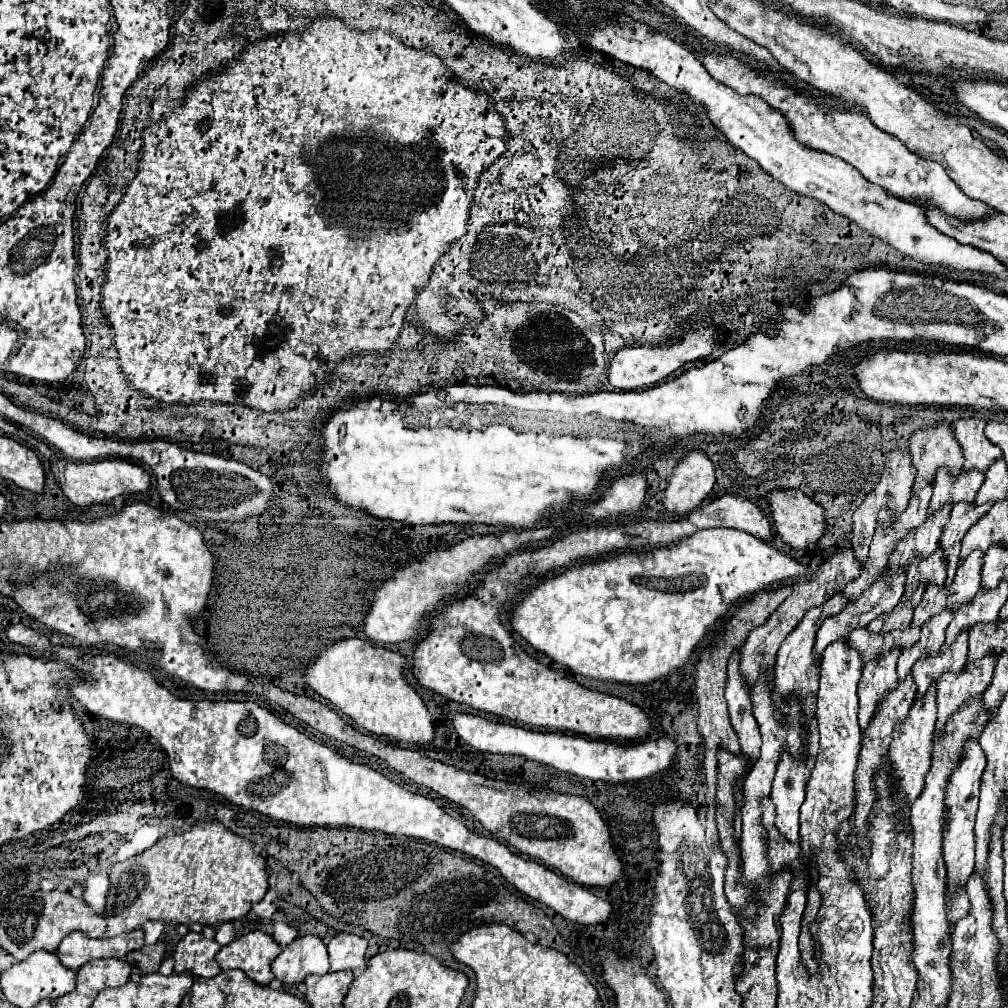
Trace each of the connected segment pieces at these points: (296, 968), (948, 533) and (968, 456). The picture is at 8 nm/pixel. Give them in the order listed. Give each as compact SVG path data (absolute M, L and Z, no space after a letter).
M307 934L295 938L277 960L271 964L273 974L283 984L299 984L309 974L327 974L329 972L329 958L327 948L321 938Z
M957 502L949 514L949 522L943 528L941 534L941 548L945 548L945 558L947 558L947 580L953 580L957 564L959 564L959 552L961 552L961 540L965 532L979 520L983 518L993 502L987 504L969 504L969 502Z
M961 418L953 424L955 438L959 440L965 456L965 466L963 468L977 468L985 472L997 458L1003 456L1001 448L991 444L987 436L983 434L985 420L979 418Z

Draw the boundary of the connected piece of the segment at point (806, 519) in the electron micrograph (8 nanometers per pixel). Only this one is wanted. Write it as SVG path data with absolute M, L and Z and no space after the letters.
M771 490L767 496L775 532L793 548L807 548L821 538L825 518L821 506L797 490Z

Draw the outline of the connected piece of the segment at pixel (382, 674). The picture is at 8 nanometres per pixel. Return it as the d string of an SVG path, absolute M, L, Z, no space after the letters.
M347 638L335 642L331 648L319 654L315 664L305 670L305 684L369 734L425 744L433 740L431 714L425 708L421 696L411 686L407 686L403 662L405 658L401 654L375 646L369 640Z

